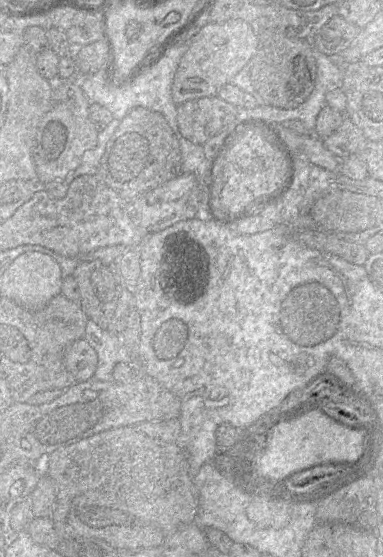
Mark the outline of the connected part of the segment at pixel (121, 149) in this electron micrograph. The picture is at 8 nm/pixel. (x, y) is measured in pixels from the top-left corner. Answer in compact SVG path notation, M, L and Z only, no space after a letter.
M140 106L131 109L120 121L96 173L99 180L125 201L133 201L181 174L179 142L166 119L161 113Z

